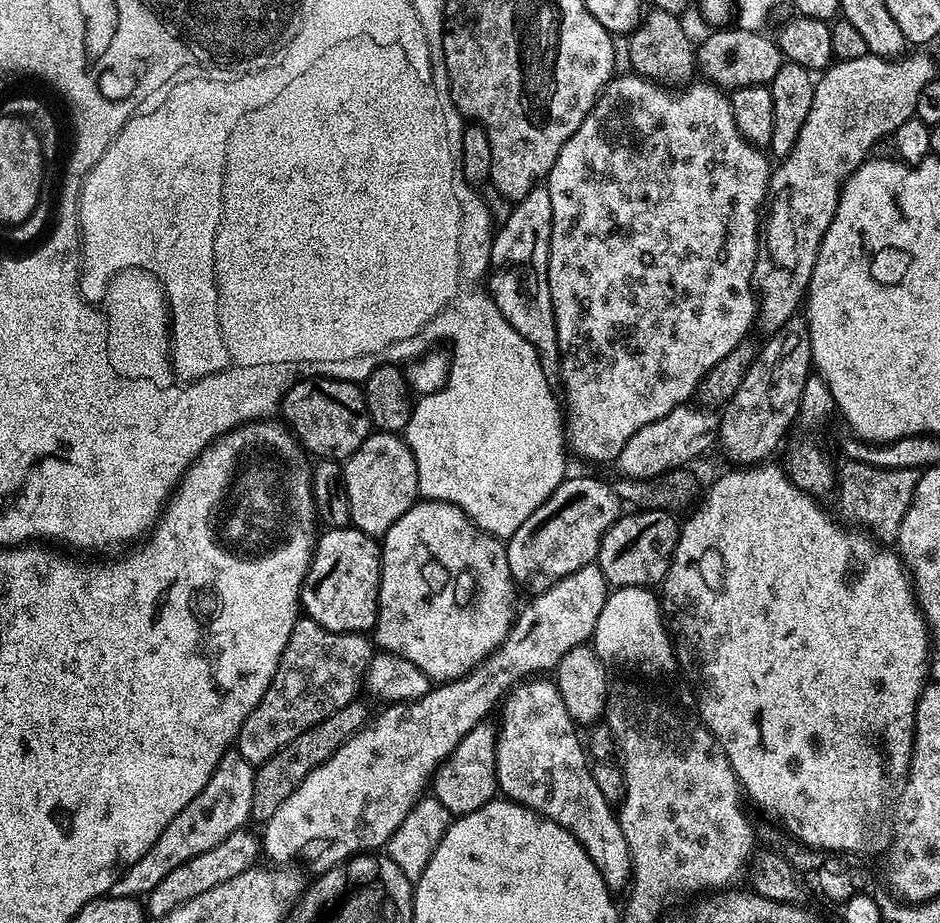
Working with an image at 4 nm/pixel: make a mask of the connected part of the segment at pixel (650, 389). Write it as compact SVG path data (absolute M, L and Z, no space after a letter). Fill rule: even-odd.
M617 75L609 80L582 126L578 126L578 130L574 130L572 137L562 146L546 177L552 211L548 281L561 355L566 444L584 460L615 461L622 446L626 446L626 442L630 442L630 438L642 430L642 426L650 426L650 422L666 418L670 410L687 405L697 393L703 376L746 339L748 327L751 329L754 324L758 301L752 283L752 271L758 255L758 229L762 224L761 217L756 217L756 211L759 208L761 211L768 194L769 157L761 149L749 144L737 130L731 99L711 82L696 83L689 83L675 93L677 96L671 96L671 91L643 76Z

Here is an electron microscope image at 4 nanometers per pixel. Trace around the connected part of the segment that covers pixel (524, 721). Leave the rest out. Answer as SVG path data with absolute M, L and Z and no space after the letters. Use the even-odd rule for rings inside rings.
M548 678L525 679L508 693L502 704L503 708L504 721L498 727L496 737L496 782L499 791L515 804L531 808L574 834L586 854L590 854L594 866L598 866L598 874L602 874L602 882L606 882L609 892L623 893L632 879L630 850L626 846L617 813L608 805L599 782L588 769L590 757L582 743L582 736L576 733L578 725L566 710L566 702L562 702L562 694L555 683Z

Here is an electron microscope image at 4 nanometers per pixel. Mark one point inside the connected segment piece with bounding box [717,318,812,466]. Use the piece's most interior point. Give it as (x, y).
(768, 400)

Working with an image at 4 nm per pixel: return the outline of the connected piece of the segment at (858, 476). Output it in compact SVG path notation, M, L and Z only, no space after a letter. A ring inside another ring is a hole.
M845 460L841 468L839 465L834 485L835 491L840 491L839 519L849 520L852 524L865 524L868 528L885 528L888 534L895 533L910 506L912 491L920 480L920 472L914 468L879 468L860 460Z

